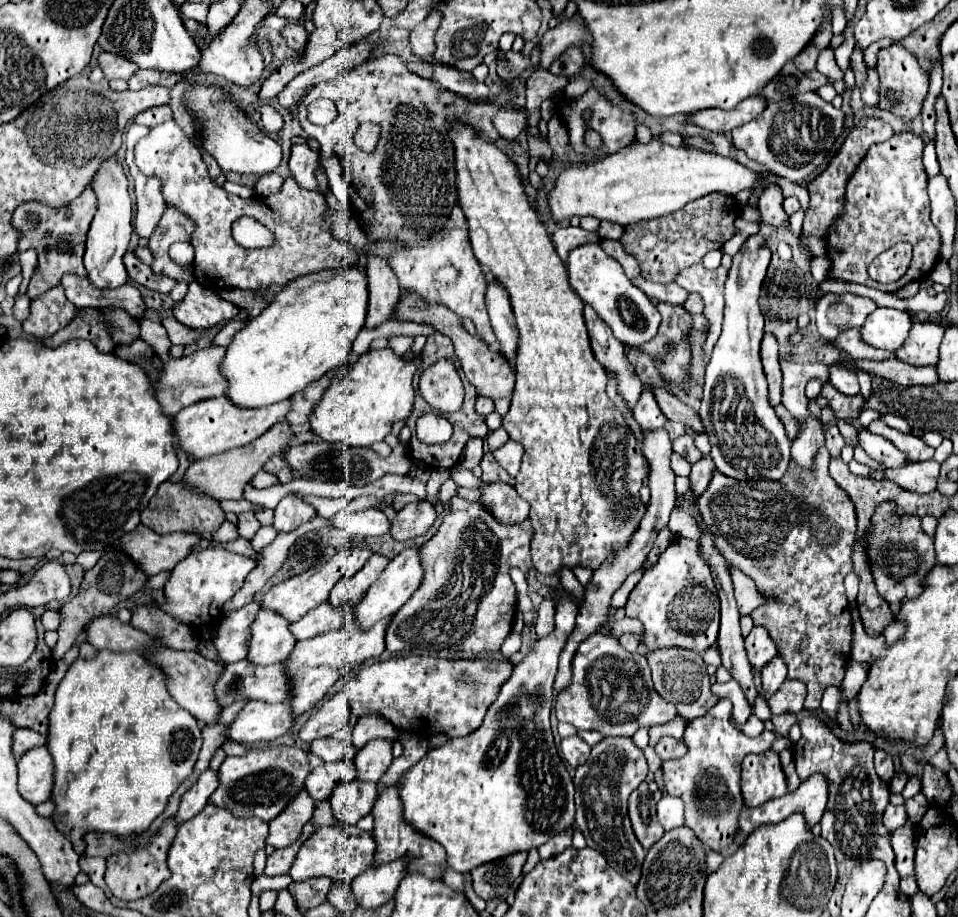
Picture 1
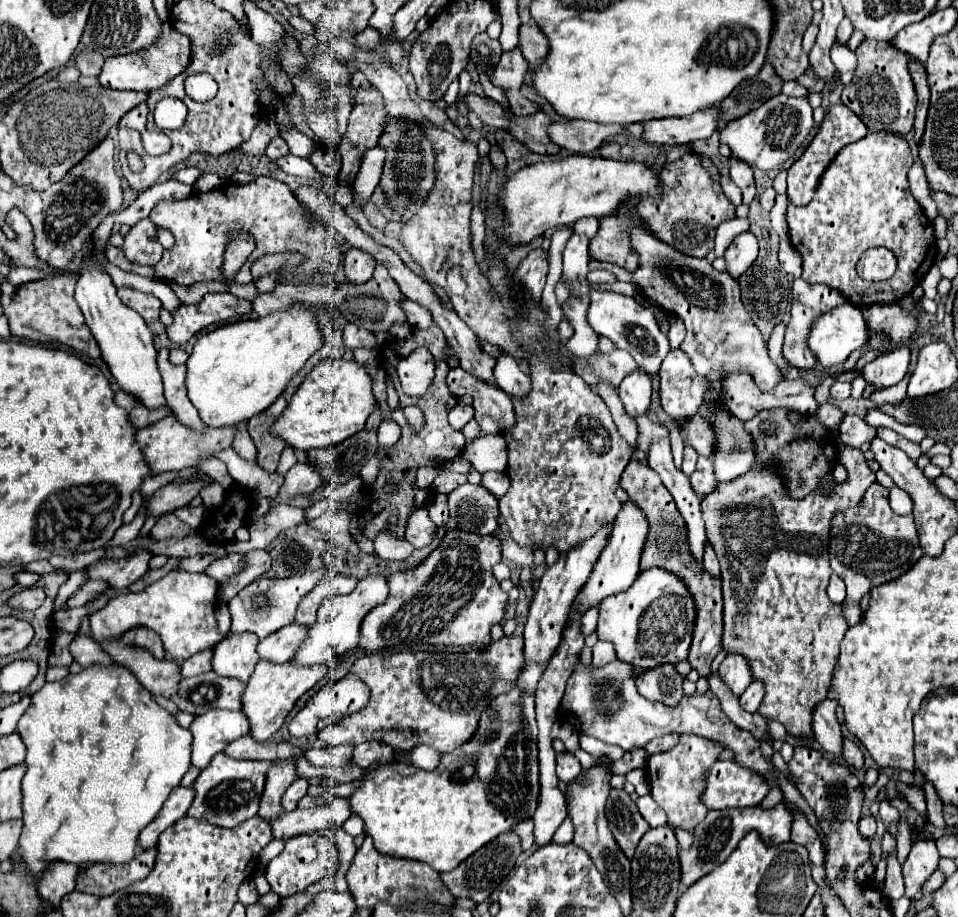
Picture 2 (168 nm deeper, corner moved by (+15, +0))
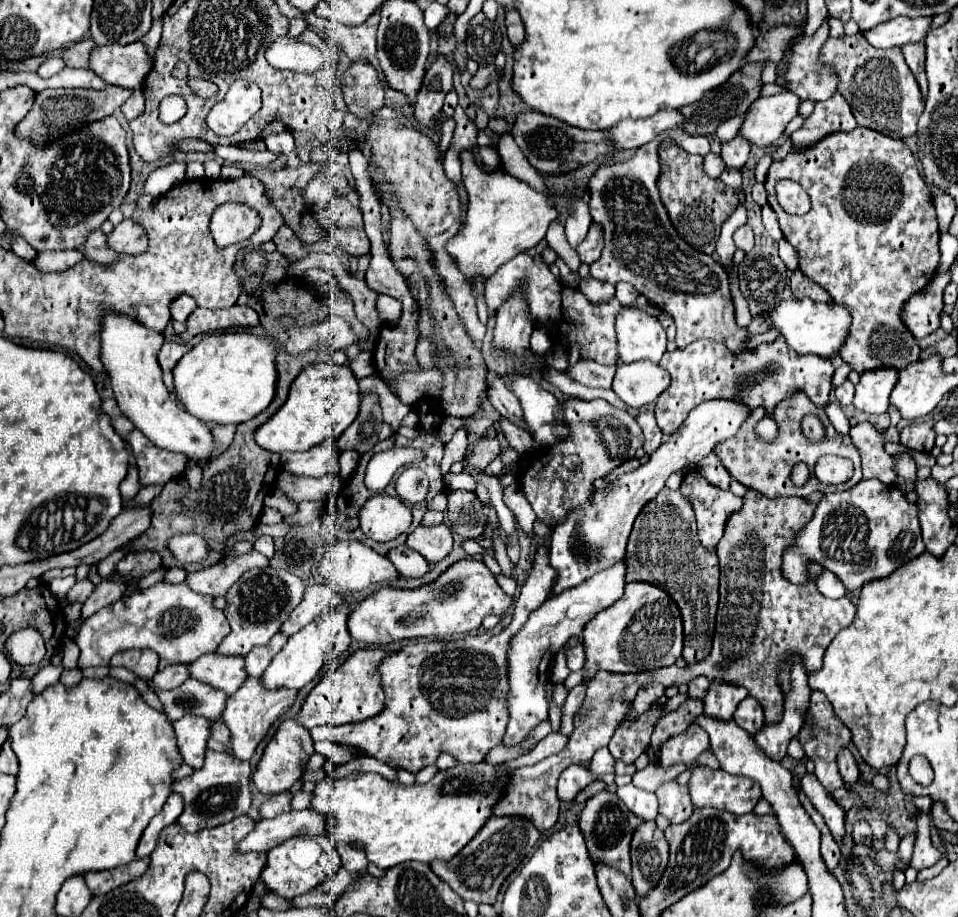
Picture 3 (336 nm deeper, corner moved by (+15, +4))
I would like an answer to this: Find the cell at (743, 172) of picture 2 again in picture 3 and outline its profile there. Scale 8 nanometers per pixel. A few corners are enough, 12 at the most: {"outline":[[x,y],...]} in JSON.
{"outline":[[743,138],[721,144],[727,168],[741,170],[749,158]]}

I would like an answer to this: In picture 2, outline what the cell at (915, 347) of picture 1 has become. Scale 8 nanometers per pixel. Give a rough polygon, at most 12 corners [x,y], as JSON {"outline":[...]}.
{"outline":[[909,346],[887,352],[863,368],[875,388],[901,382],[909,370]]}

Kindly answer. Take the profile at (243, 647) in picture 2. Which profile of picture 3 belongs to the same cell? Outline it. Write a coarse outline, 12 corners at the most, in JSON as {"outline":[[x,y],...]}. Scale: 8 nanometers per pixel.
{"outline":[[209,652],[189,664],[193,678],[233,694],[245,658]]}

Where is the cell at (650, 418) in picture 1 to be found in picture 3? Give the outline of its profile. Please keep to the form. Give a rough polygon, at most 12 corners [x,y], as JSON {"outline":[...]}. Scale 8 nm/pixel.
{"outline":[[653,362],[619,364],[615,394],[641,408],[669,386]]}

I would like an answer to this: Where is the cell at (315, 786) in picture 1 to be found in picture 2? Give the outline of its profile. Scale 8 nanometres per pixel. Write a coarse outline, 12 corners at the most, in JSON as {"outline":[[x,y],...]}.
{"outline":[[297,778],[283,794],[285,812],[297,808],[297,802],[307,794],[307,780]]}

